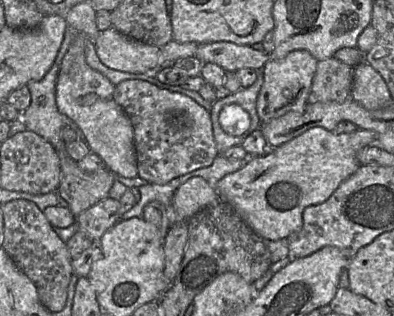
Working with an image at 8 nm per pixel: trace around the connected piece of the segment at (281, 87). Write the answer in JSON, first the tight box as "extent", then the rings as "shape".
{"extent":[256,50,318,126],"shape":[[[295,50],[283,59],[271,59],[261,69],[263,84],[259,91],[256,110],[260,126],[294,110],[300,110],[308,100],[318,60],[306,50]]]}

